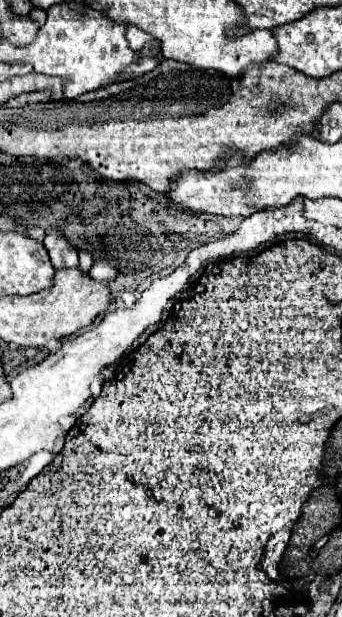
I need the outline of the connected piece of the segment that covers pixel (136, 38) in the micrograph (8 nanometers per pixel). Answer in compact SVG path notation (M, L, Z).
M128 25L128 43L130 43L130 47L144 47L144 45L148 45L148 41L152 41L154 37L150 35L150 33L144 33L142 29L136 29L134 25Z

